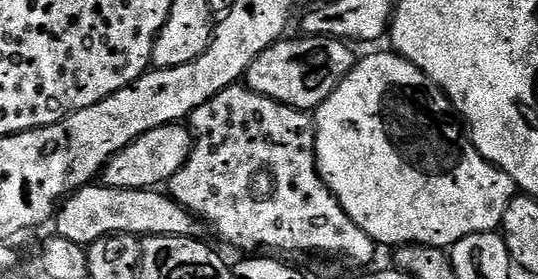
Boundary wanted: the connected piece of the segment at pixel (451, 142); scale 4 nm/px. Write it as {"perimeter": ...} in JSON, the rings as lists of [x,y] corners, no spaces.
{"perimeter":[[[394,51],[387,53],[371,53],[368,57],[360,56],[351,69],[349,75],[335,88],[333,95],[325,99],[318,109],[314,110],[315,122],[315,166],[319,168],[321,179],[333,191],[333,195],[341,203],[345,215],[365,231],[375,241],[376,246],[391,245],[428,245],[438,249],[450,250],[459,240],[467,235],[476,235],[478,232],[496,232],[505,219],[505,211],[509,211],[509,203],[517,195],[515,181],[505,171],[501,171],[491,161],[486,161],[472,143],[465,122],[455,109],[455,104],[447,98],[446,93],[438,85],[420,71],[411,61],[400,57]]]}

